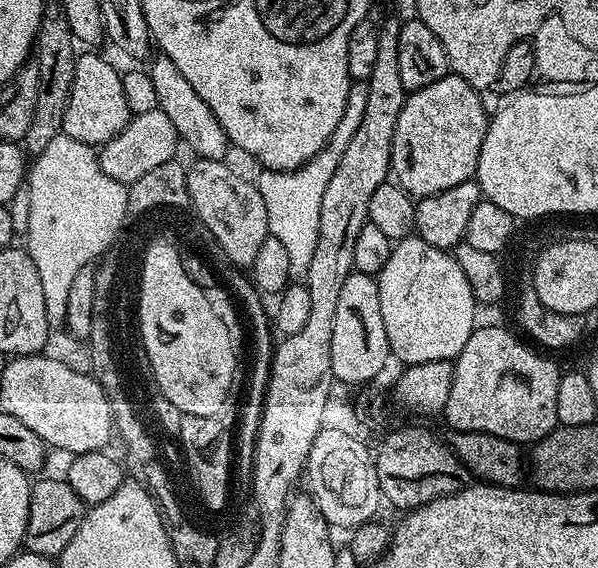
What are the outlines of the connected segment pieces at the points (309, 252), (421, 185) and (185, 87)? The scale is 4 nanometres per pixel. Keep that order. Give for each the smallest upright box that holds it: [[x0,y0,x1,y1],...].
[[258,82,368,278],[391,74,490,196],[146,54,230,160]]

